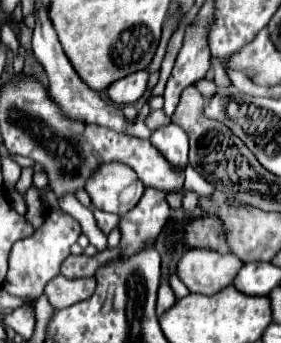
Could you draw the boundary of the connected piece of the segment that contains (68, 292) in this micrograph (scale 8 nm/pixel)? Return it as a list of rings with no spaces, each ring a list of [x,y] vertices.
[[[58,275],[46,285],[44,295],[48,297],[48,301],[54,309],[62,309],[62,307],[70,307],[78,301],[84,301],[90,293],[94,293],[94,287],[96,287],[94,277],[66,279],[64,275]]]

